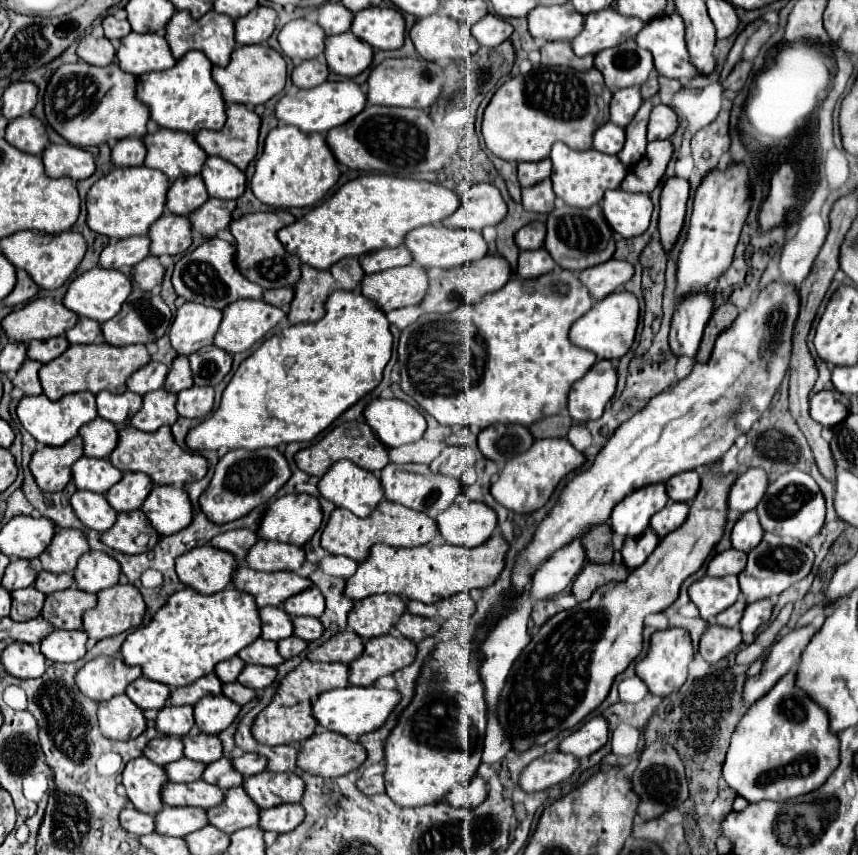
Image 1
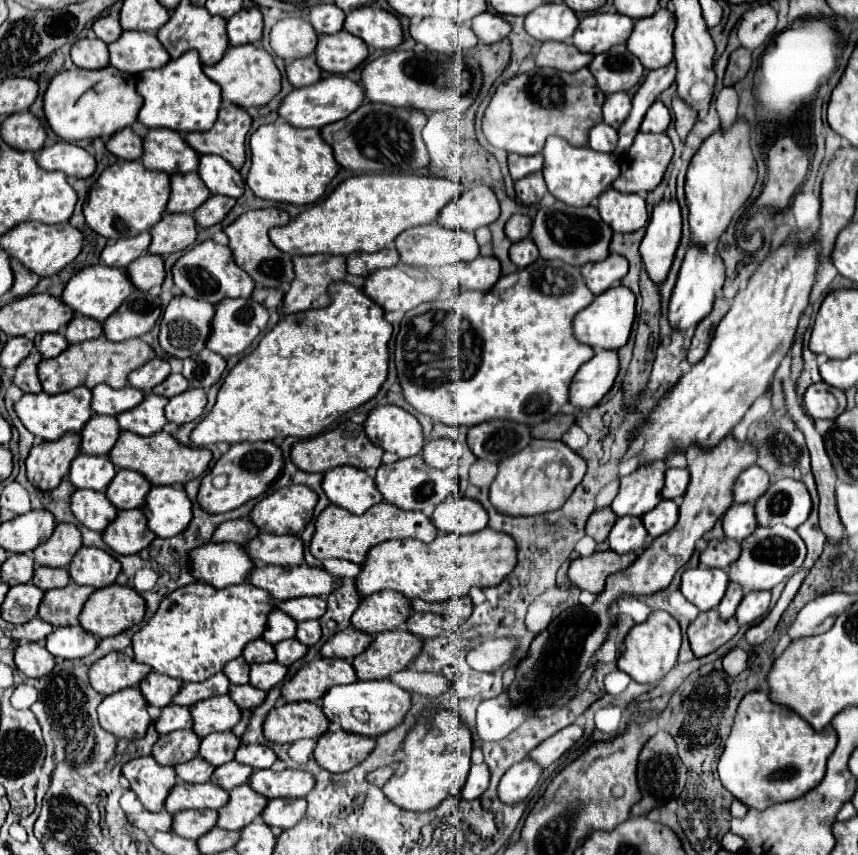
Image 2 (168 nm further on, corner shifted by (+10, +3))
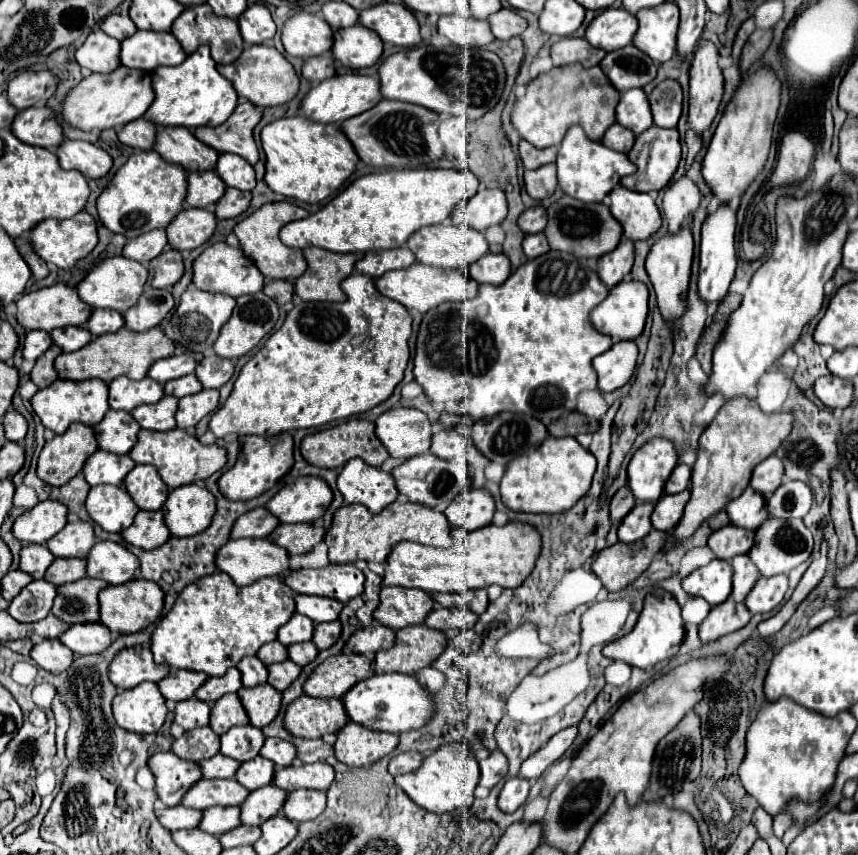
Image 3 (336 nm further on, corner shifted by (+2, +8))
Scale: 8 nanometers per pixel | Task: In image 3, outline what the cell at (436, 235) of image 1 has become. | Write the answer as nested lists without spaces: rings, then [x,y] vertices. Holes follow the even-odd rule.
[[[442,223],[442,225],[430,225],[424,227],[420,231],[416,231],[410,241],[408,247],[412,249],[412,253],[416,255],[416,259],[424,265],[432,265],[432,267],[442,267],[442,269],[462,269],[466,275],[468,267],[480,259],[484,253],[488,253],[488,241],[484,237],[484,233],[474,231],[470,227],[460,227],[454,223]]]

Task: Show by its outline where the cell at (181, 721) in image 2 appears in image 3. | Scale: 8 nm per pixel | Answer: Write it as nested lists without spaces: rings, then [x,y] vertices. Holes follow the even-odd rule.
[[[188,699],[188,701],[180,701],[176,705],[176,723],[180,727],[184,727],[186,731],[196,729],[196,727],[206,727],[210,723],[210,705],[208,703],[200,703],[198,699]]]

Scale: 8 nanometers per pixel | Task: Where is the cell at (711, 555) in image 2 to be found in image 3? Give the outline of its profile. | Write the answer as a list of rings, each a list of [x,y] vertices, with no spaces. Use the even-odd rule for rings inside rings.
[[[732,523],[722,529],[716,529],[708,539],[708,547],[712,549],[712,553],[724,561],[732,561],[732,557],[748,553],[752,549],[752,543],[754,531],[736,527]]]

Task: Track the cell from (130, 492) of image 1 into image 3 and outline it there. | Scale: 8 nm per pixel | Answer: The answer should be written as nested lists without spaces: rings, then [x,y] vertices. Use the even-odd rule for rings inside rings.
[[[136,465],[124,479],[126,491],[132,495],[134,503],[146,511],[158,511],[164,507],[170,489],[160,479],[152,465]]]

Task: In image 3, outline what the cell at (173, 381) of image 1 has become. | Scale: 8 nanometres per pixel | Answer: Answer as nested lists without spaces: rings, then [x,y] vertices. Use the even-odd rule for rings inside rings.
[[[192,373],[186,375],[186,377],[180,377],[180,379],[164,383],[164,393],[172,395],[172,397],[178,397],[178,399],[182,399],[186,395],[194,395],[198,391],[202,391],[202,383]]]

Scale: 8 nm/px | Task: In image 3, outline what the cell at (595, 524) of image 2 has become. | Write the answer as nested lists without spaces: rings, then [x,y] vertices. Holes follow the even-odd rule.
[[[622,487],[616,491],[616,495],[610,501],[610,517],[624,519],[634,505],[636,505],[636,499],[632,499],[632,491],[628,491],[628,487]]]

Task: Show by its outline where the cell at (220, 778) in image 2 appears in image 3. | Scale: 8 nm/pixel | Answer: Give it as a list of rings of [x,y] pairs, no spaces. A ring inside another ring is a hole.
[[[256,757],[256,759],[244,761],[244,763],[240,765],[240,769],[236,771],[236,779],[238,779],[238,783],[242,783],[248,791],[254,791],[254,789],[260,789],[260,787],[272,783],[274,771],[276,771],[276,765],[274,765],[270,759]]]

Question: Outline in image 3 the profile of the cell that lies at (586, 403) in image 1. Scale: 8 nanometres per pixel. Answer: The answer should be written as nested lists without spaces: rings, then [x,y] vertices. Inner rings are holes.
[[[618,341],[592,363],[598,373],[598,389],[614,391],[630,381],[636,369],[638,347],[634,341]]]

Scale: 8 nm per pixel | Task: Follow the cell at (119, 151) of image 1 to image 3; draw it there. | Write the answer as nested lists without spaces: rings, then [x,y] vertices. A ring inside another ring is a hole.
[[[144,117],[126,123],[118,131],[118,139],[134,149],[152,149],[156,141],[156,125],[152,121],[146,121]]]

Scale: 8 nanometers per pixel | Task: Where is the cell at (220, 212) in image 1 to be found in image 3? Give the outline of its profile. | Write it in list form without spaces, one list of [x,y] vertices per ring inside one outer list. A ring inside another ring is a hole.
[[[228,189],[222,199],[216,203],[216,217],[218,219],[232,219],[244,213],[250,205],[252,193],[240,191],[240,189]]]

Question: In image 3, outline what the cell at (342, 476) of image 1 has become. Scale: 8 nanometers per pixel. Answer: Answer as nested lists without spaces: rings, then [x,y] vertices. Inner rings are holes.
[[[352,459],[342,467],[338,475],[338,491],[342,493],[344,503],[360,503],[374,515],[398,497],[392,475],[366,465],[362,459]]]

